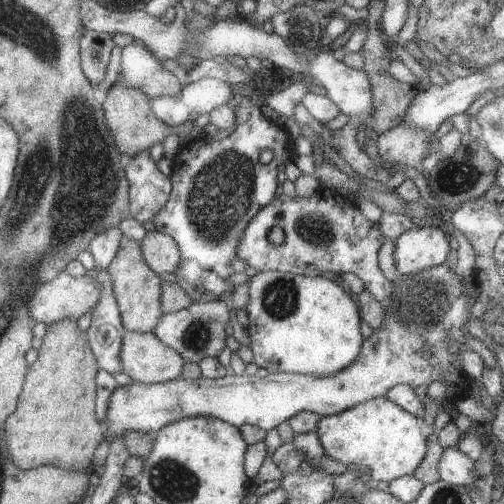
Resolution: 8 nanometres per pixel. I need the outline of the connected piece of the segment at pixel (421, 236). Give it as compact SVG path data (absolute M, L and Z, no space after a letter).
M440 221L430 228L404 232L396 242L394 261L398 275L412 277L422 270L442 265L451 250Z

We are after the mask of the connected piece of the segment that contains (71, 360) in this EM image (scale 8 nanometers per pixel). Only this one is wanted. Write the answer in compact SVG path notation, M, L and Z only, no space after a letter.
M63 319L48 326L44 345L39 352L39 359L31 366L19 410L14 412L8 424L14 458L22 469L35 469L41 465L56 465L75 472L93 469L94 452L108 435L106 426L96 417L95 412L96 378L101 366L91 347L89 334L78 328L77 320Z

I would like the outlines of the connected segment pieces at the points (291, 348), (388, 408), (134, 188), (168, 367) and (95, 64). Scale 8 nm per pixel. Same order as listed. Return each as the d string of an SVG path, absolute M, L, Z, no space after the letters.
M279 271L258 273L251 278L250 303L246 312L250 324L246 328L252 343L254 363L269 373L297 373L316 377L335 376L357 360L361 354L364 336L362 318L356 296L348 294L334 278L318 275L306 277Z
M386 396L377 397L339 414L327 415L321 418L314 431L327 456L342 462L342 464L356 464L360 474L376 481L390 483L393 479L415 474L418 466L427 454L427 437L423 424L416 416L402 409L398 404L390 401Z
M148 151L139 153L137 156L125 159L125 176L129 183L129 208L131 217L137 219L142 225L153 222L159 211L168 202L172 182L157 168L157 164L150 158Z
M128 331L121 349L123 372L138 383L164 383L181 378L182 355L153 333Z
M85 29L79 43L81 66L85 78L88 78L93 86L104 79L113 46L112 35Z

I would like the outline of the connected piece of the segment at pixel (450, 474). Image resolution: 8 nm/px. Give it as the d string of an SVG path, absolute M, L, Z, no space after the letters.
M455 446L445 450L439 463L439 474L450 485L468 487L475 482L477 469L472 458Z

